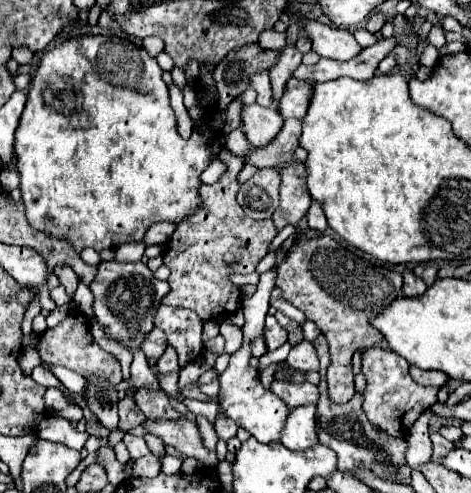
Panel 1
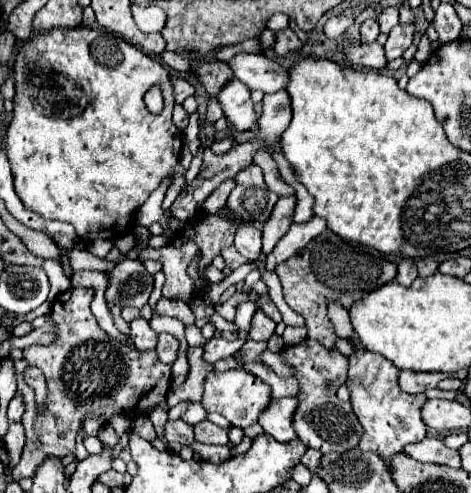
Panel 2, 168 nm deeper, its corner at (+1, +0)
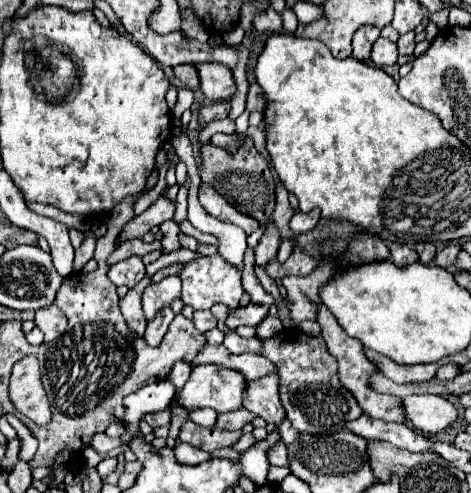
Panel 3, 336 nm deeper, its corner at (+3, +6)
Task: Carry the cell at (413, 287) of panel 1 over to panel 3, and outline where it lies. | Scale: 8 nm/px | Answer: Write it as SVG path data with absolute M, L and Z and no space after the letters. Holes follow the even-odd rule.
M391 242L389 252L391 252L391 262L397 266L407 266L407 264L413 264L417 260L417 252L407 244Z

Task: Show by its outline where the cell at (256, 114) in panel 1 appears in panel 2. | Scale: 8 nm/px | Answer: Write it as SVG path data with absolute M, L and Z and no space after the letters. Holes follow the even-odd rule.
M233 78L225 88L219 92L217 100L221 100L225 118L237 132L253 132L257 128L259 116L253 110L253 102L249 98L249 88Z

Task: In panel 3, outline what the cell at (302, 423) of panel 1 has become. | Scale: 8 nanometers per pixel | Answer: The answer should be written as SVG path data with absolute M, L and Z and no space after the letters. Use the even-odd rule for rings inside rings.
M271 372L259 380L247 382L243 406L253 414L261 416L265 422L279 424L285 418L285 408L279 400L279 378Z

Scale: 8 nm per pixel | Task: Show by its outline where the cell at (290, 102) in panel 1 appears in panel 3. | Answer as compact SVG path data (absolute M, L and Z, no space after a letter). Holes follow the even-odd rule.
M251 78L249 84L249 92L247 92L247 110L265 110L265 98L261 94L261 88L255 84L255 80Z

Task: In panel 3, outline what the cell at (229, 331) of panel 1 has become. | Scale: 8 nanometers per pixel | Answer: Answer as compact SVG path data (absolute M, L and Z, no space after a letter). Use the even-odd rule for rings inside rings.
M269 314L269 316L265 316L265 320L263 320L263 322L259 322L259 324L257 324L257 338L265 340L265 338L275 336L275 334L277 334L277 332L281 332L281 330L283 330L283 326L281 326L279 318Z

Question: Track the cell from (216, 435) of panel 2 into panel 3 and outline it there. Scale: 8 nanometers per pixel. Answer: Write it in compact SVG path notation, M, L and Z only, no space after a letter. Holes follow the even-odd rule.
M239 408L235 412L225 412L219 414L217 418L217 428L221 430L241 430L245 424L255 420L257 416L253 412L247 412L247 408Z

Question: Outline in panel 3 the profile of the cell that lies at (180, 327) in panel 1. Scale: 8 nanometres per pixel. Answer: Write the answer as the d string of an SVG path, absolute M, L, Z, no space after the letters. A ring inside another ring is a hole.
M167 276L159 282L153 282L145 288L141 302L143 302L143 314L147 320L151 320L165 304L171 304L173 298L181 296L181 280L179 276Z

